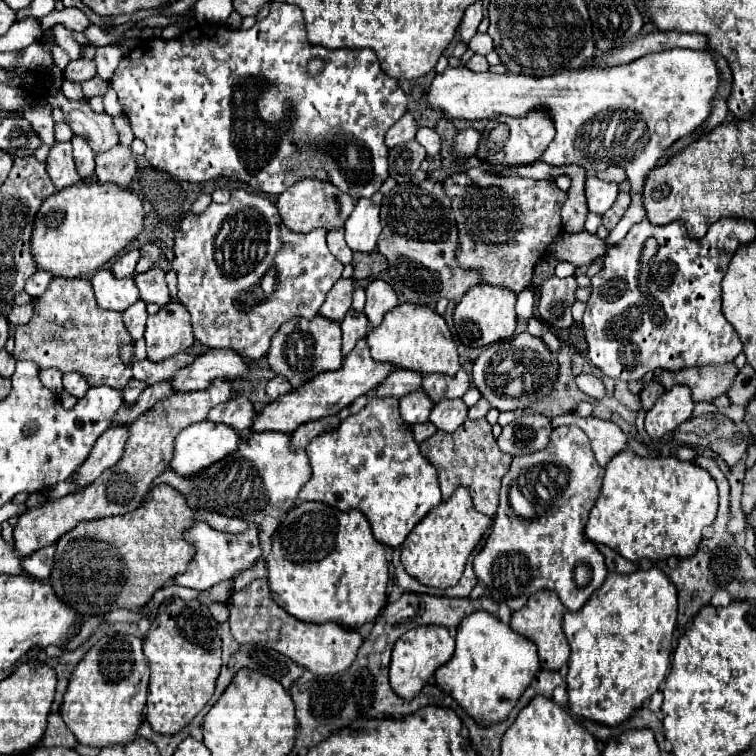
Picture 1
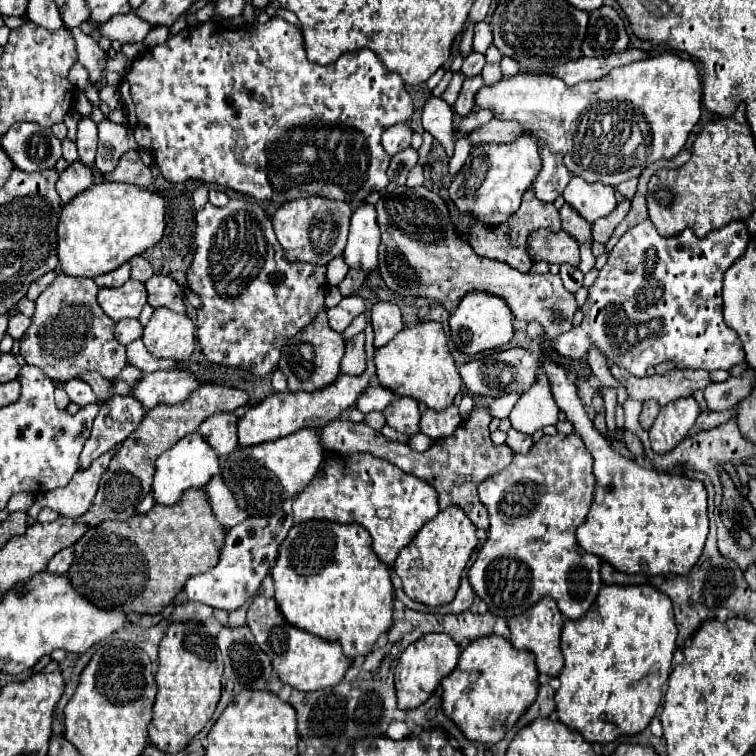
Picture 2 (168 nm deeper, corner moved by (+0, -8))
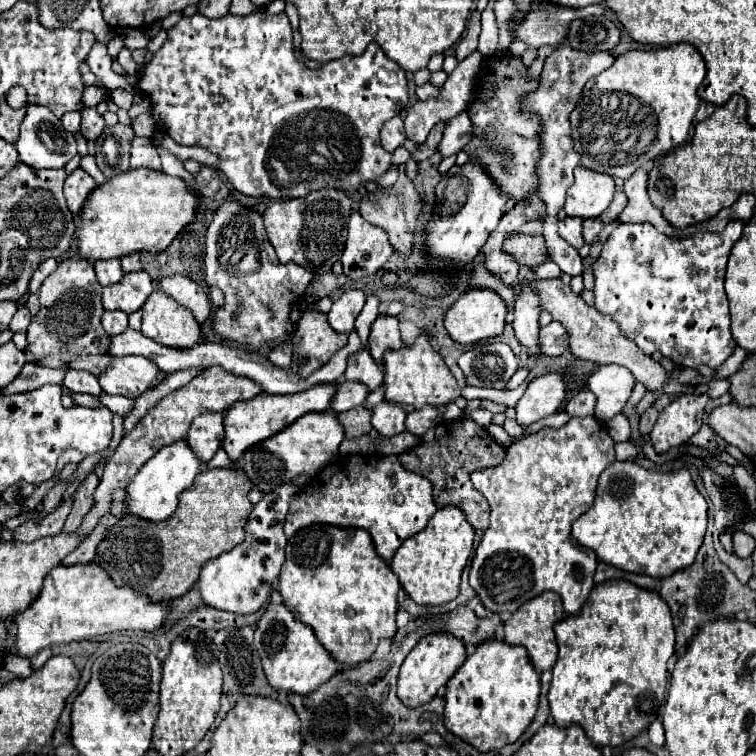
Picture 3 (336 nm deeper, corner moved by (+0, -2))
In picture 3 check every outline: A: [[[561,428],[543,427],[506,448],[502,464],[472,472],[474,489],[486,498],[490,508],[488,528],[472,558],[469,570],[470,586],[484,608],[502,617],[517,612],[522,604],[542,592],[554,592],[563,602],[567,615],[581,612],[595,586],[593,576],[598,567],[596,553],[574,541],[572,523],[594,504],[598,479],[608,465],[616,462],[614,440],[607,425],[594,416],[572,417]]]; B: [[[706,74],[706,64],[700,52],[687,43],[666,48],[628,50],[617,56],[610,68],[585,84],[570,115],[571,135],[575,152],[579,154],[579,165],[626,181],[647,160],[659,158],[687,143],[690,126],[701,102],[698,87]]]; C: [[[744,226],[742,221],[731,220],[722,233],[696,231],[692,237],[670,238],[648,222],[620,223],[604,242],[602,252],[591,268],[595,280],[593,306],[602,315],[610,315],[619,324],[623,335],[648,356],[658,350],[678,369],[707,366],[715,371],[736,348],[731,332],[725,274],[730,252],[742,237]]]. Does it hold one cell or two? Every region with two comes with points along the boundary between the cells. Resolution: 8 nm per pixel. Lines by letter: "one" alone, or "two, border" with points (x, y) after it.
A: one
B: one
C: one

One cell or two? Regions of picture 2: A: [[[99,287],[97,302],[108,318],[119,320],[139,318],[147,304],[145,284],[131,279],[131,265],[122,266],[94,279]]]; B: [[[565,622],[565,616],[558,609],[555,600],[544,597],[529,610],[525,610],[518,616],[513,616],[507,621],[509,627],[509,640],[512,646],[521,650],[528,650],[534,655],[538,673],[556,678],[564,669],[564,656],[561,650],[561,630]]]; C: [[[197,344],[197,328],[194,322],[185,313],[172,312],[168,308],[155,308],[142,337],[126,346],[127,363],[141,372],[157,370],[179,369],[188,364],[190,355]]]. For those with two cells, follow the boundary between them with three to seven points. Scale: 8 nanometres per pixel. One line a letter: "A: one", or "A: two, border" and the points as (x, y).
A: two, border (131, 279), (126, 280), (119, 286), (99, 287)
B: one
C: two, border (141, 338), (148, 352), (159, 358), (172, 358), (180, 365)

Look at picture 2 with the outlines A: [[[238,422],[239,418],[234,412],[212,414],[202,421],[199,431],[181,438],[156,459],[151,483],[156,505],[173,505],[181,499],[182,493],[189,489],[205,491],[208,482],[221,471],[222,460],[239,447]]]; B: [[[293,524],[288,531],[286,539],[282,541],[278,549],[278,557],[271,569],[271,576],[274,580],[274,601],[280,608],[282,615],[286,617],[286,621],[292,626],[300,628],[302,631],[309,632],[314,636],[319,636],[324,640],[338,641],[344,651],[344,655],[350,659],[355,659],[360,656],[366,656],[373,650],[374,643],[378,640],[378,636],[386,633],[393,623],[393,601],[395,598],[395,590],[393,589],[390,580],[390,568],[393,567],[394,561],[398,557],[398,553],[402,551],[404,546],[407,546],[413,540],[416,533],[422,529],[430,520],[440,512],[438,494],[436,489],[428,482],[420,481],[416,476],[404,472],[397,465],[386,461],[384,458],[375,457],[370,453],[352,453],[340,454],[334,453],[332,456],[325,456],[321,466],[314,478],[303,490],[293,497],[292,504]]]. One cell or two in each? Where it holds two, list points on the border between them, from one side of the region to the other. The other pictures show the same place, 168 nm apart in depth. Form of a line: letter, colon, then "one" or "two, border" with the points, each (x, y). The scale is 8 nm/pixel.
A: two, border (199, 431), (209, 445), (222, 459)
B: two, border (295, 523), (321, 518), (338, 523), (357, 522), (368, 532), (375, 554), (390, 567)

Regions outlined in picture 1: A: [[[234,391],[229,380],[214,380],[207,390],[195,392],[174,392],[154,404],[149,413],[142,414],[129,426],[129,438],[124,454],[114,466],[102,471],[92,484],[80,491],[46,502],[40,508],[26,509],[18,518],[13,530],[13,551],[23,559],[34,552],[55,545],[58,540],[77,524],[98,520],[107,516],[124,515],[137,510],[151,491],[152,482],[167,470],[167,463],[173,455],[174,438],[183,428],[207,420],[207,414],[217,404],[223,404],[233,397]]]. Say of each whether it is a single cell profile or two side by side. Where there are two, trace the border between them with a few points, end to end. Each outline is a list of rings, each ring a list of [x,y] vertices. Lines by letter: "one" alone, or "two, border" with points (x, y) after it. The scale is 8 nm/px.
A: one

